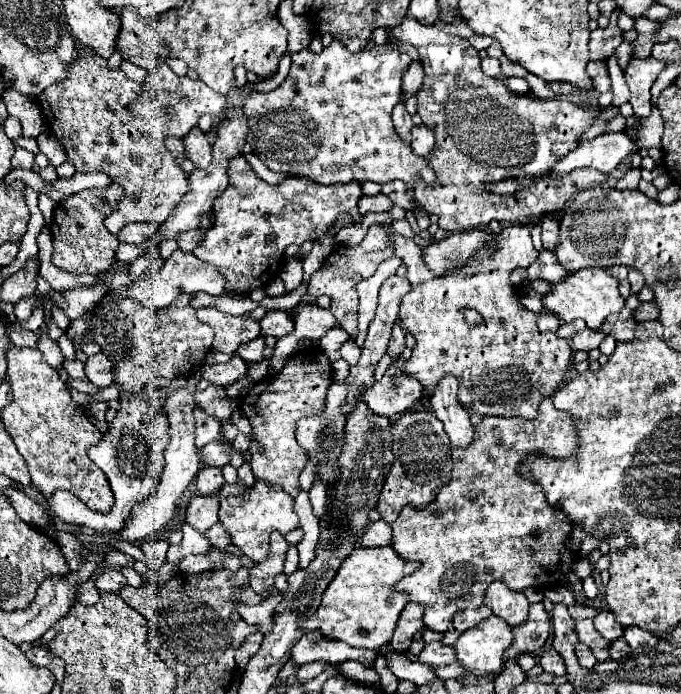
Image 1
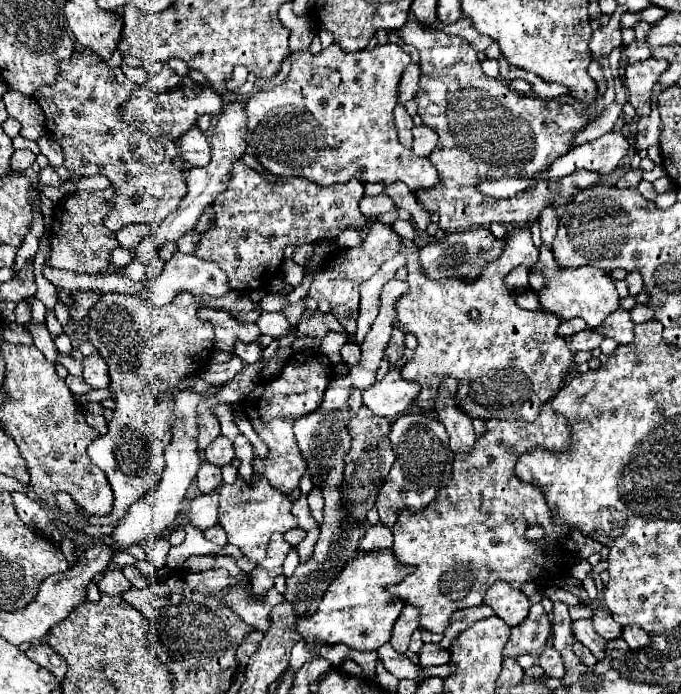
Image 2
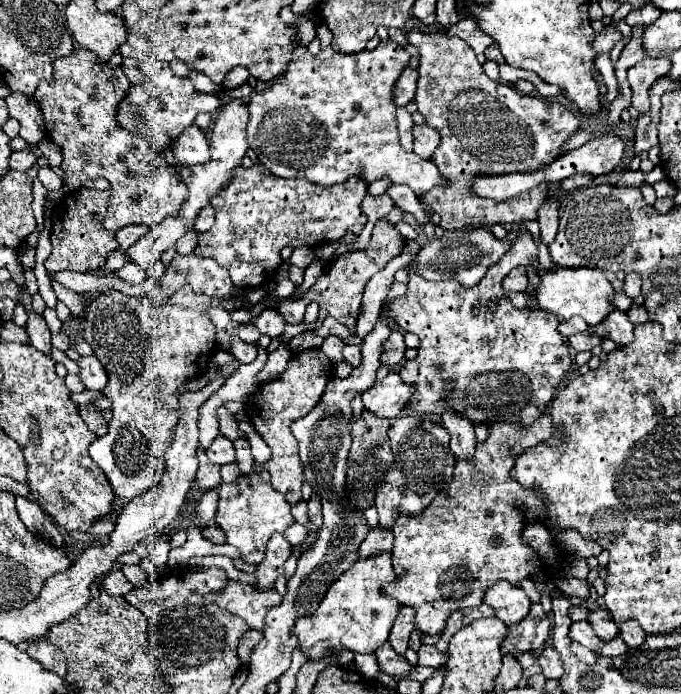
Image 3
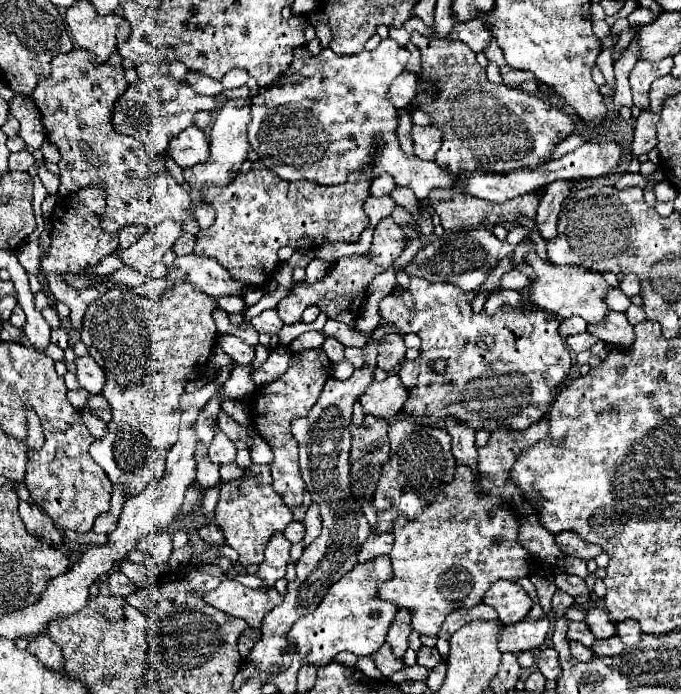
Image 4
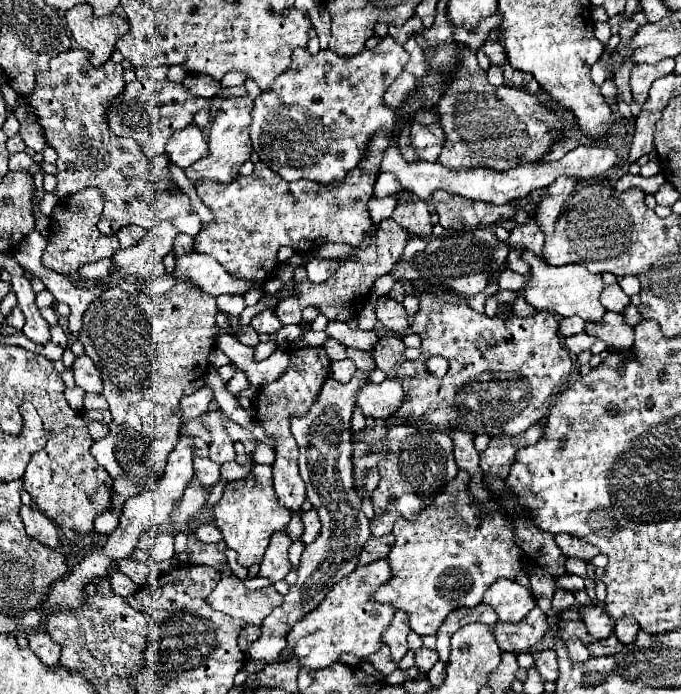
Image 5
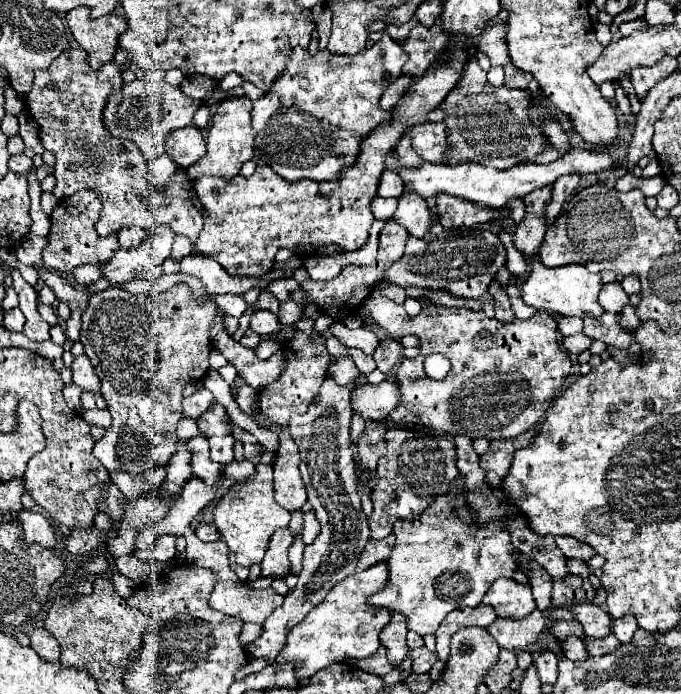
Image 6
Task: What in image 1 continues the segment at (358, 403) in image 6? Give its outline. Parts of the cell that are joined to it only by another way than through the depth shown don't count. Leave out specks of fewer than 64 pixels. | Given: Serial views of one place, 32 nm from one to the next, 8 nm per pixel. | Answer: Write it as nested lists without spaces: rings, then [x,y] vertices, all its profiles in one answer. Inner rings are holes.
[[[392,364],[382,380],[364,390],[364,402],[372,412],[394,418],[418,406],[422,400],[422,390],[422,384],[414,376],[400,372],[400,368]]]

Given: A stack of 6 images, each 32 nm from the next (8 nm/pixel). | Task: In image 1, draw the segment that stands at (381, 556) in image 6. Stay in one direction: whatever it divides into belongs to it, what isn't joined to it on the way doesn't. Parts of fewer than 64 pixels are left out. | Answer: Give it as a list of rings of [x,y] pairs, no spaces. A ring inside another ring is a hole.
[[[384,520],[370,522],[364,536],[360,538],[360,546],[372,548],[372,546],[388,546],[392,544],[392,534],[390,534],[390,524]]]

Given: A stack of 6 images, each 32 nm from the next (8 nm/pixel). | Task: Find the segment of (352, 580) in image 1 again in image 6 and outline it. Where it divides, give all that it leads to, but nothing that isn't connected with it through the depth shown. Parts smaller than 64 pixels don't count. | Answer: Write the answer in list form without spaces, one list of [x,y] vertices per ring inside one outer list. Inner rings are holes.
[[[378,562],[362,572],[356,572],[348,578],[344,578],[340,584],[336,584],[326,600],[318,604],[308,616],[288,632],[288,642],[284,646],[284,652],[276,656],[276,664],[294,662],[296,664],[296,678],[312,676],[318,670],[342,662],[346,656],[350,658],[368,658],[380,648],[380,632],[392,618],[392,610],[378,608],[368,604],[368,596],[376,594],[388,580],[388,568],[386,562]]]

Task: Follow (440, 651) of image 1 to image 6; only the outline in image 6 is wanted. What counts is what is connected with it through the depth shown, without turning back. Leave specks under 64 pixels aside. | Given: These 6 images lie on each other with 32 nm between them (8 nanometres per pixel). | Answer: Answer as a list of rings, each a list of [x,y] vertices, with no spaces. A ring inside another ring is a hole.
[[[426,646],[416,648],[414,652],[410,652],[410,656],[412,656],[412,670],[416,674],[426,674],[432,668],[432,664],[438,660],[436,652],[430,652]]]

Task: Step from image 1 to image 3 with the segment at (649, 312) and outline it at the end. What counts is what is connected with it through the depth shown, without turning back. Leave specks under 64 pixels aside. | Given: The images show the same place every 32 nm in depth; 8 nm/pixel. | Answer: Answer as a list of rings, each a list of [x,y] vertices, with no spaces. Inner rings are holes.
[[[634,304],[634,306],[628,310],[628,318],[630,318],[632,324],[648,322],[648,320],[650,320],[650,312],[648,312],[644,306],[636,306],[636,304]]]

